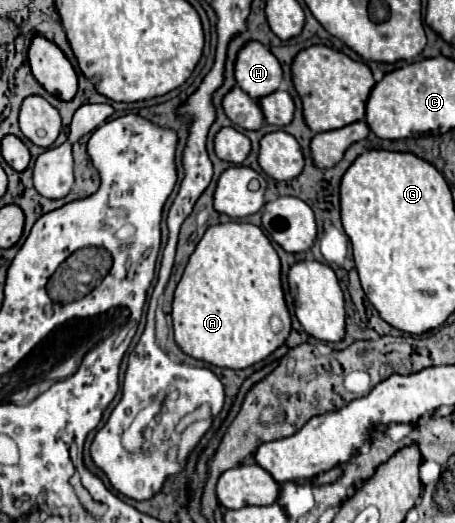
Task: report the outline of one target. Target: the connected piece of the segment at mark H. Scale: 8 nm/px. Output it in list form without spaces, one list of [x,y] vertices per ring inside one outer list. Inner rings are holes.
[[[250,41],[238,53],[236,81],[250,97],[262,99],[280,87],[282,67],[268,47],[258,41]]]

